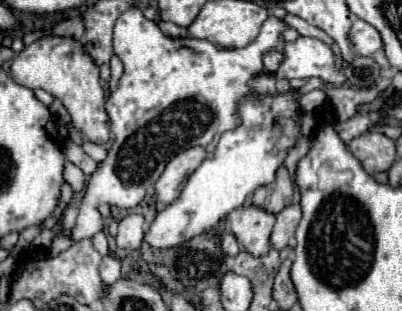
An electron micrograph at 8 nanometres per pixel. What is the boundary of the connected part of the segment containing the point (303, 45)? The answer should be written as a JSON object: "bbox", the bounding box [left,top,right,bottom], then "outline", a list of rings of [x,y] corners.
{"bbox":[275,36,347,88],"outline":[[[299,36],[299,40],[285,44],[285,60],[277,68],[275,78],[319,78],[325,88],[341,88],[347,82],[345,74],[335,66],[331,46],[311,36]]]}

